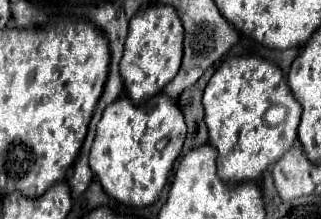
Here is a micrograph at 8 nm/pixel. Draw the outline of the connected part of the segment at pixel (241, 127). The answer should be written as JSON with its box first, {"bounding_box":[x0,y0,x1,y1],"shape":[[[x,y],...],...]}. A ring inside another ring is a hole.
{"bounding_box":[203,57,301,183],"shape":[[[229,57],[223,61],[207,83],[203,105],[209,143],[219,151],[217,173],[225,183],[259,181],[297,141],[301,103],[291,93],[281,69],[261,57]]]}

